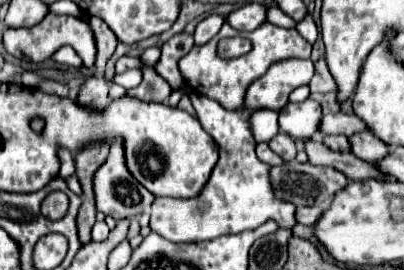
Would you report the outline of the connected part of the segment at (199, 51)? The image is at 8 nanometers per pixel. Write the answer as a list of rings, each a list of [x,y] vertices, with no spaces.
[[[267,22],[267,24],[259,26],[255,32],[243,32],[243,36],[247,40],[251,40],[251,44],[253,44],[249,54],[243,54],[239,58],[221,58],[217,54],[217,42],[221,38],[229,38],[229,36],[237,36],[237,30],[233,30],[229,24],[223,24],[221,32],[213,40],[209,40],[203,46],[195,46],[179,62],[179,70],[185,78],[185,82],[197,94],[217,100],[227,110],[237,110],[243,106],[247,86],[253,80],[257,80],[259,76],[263,76],[271,64],[287,60],[287,58],[309,58],[311,56],[311,44],[307,40],[303,40],[297,30],[285,30],[285,28],[279,28],[279,26],[273,26]]]

